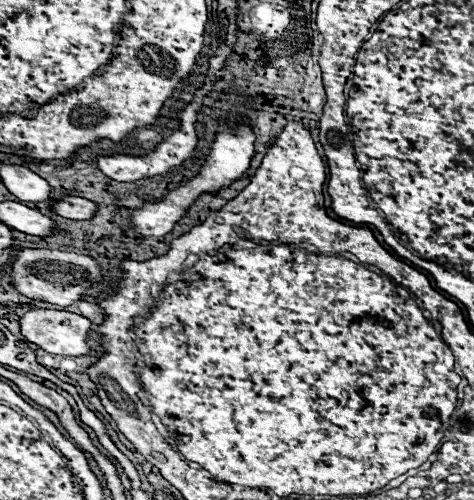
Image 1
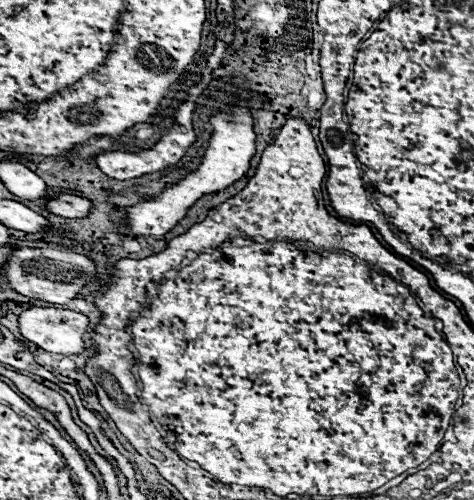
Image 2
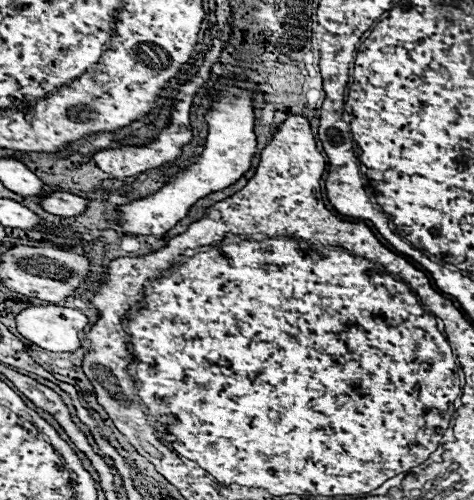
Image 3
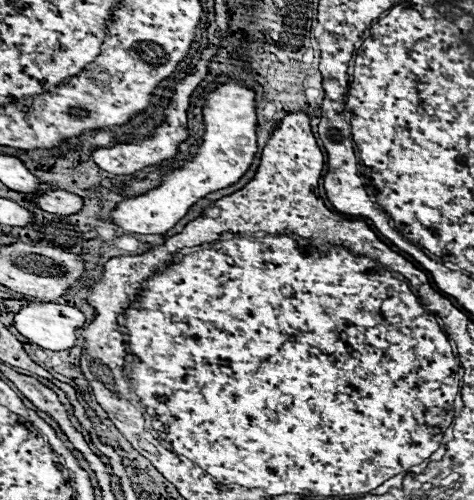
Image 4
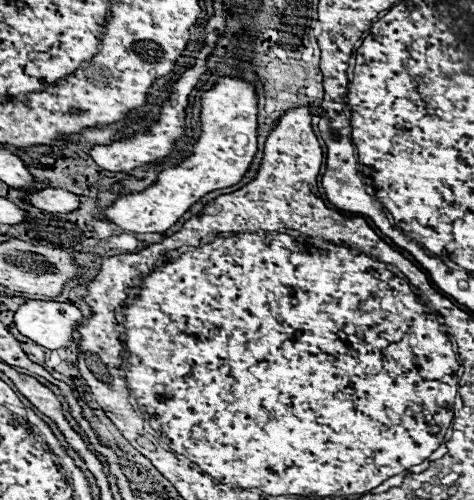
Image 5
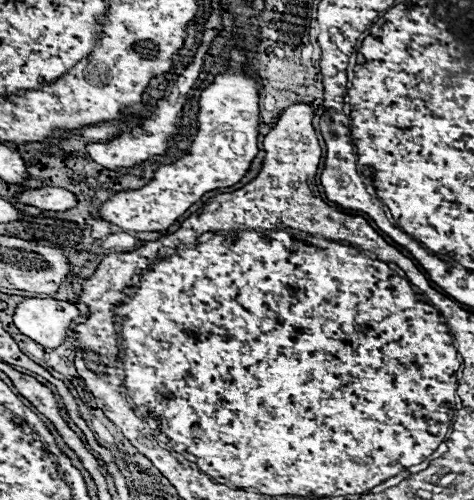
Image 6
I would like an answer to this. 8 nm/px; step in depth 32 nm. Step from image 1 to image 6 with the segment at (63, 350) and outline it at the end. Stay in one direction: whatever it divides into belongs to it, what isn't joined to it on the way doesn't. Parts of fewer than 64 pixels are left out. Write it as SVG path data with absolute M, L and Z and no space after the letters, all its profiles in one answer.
M22 298L12 318L24 336L46 348L56 348L68 338L70 324L78 316L78 308L64 300Z

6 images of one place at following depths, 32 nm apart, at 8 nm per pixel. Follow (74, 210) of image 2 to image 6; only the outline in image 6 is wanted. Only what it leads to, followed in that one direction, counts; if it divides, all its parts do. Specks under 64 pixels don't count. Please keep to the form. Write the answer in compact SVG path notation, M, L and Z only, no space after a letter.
M56 186L22 188L16 194L16 200L22 204L36 206L40 210L54 210L54 212L64 212L76 204L76 196L72 192Z

